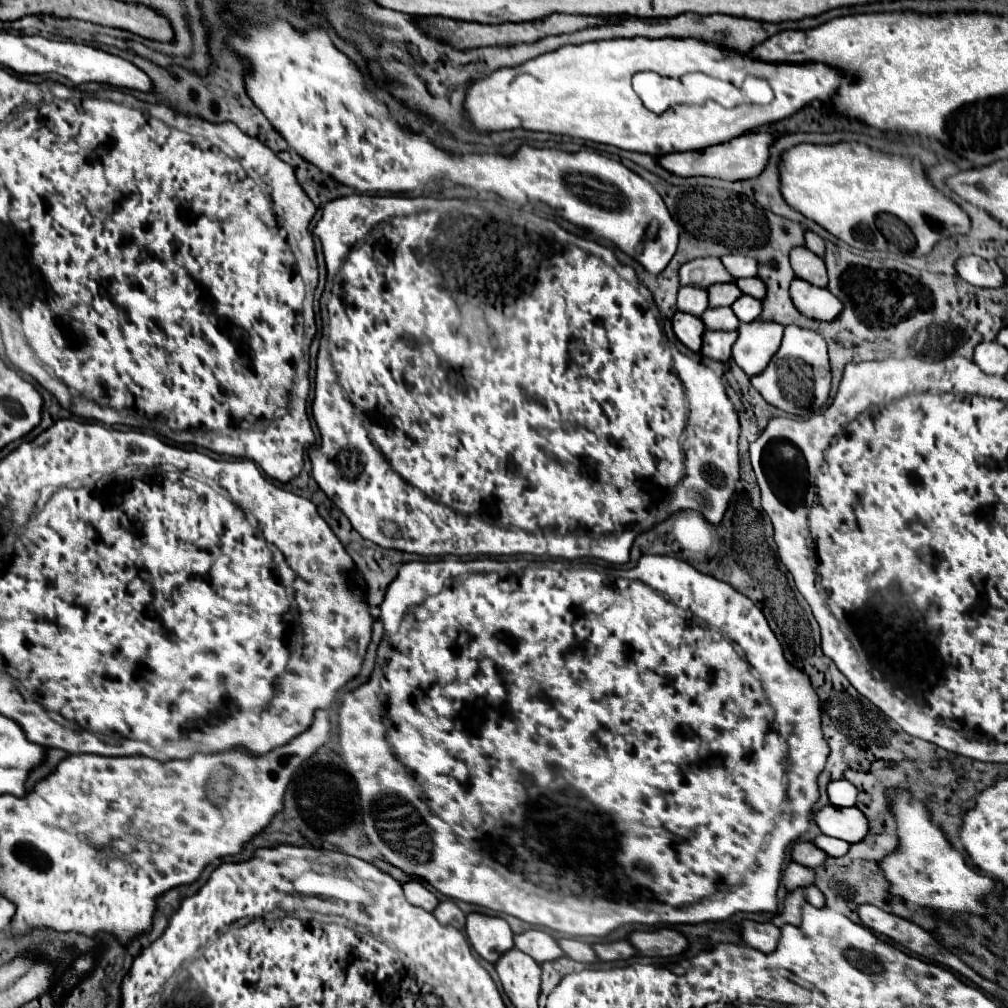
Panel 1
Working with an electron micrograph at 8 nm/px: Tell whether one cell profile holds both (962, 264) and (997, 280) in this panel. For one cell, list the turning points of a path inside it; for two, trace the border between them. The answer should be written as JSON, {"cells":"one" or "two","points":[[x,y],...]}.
{"cells":"one","points":[[991,281]]}

